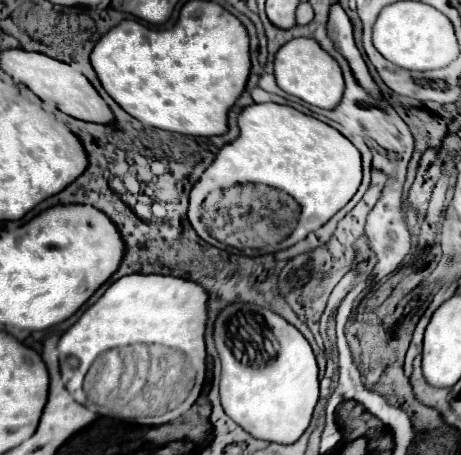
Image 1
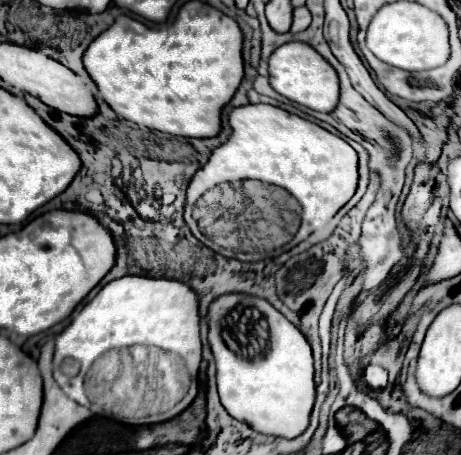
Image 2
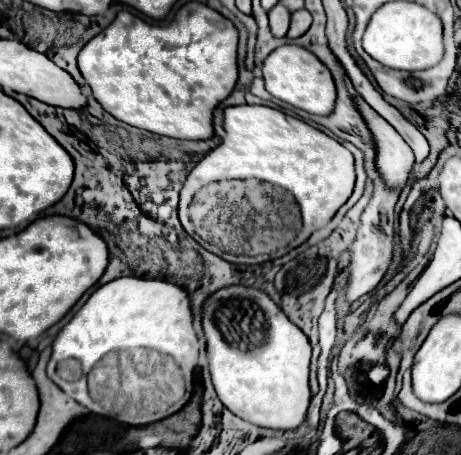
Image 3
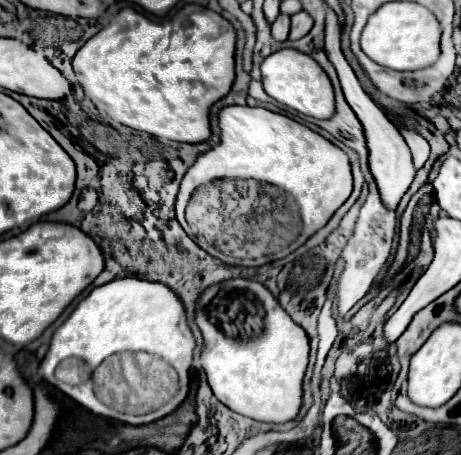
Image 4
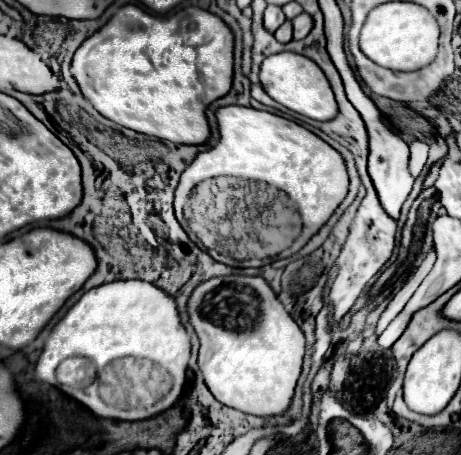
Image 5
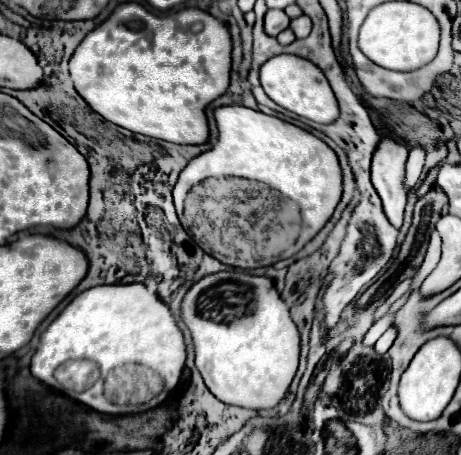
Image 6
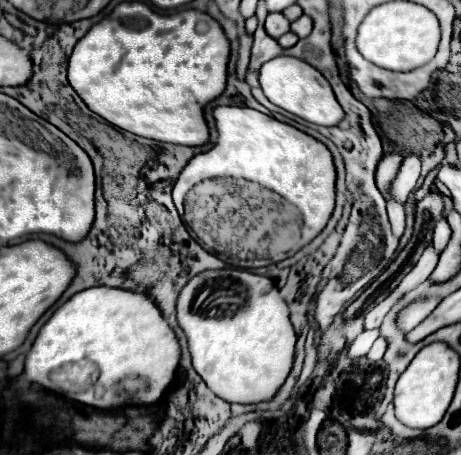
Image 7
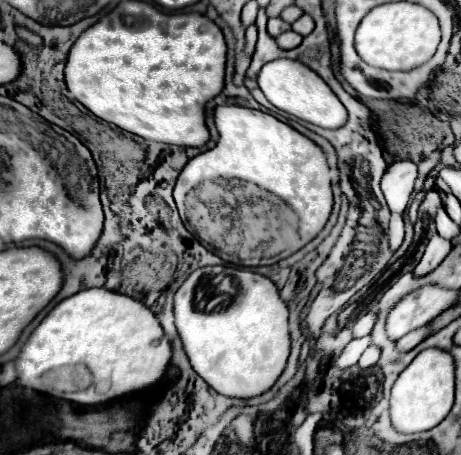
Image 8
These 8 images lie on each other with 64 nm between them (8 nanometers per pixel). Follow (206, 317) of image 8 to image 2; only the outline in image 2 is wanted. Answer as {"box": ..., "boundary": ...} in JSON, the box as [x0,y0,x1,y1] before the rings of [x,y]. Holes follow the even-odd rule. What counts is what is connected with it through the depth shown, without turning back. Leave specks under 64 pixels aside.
{"box":[208,292,314,438],"boundary":[[[230,292],[218,296],[208,308],[208,342],[216,362],[216,384],[220,402],[236,420],[244,420],[256,432],[270,436],[296,438],[300,436],[310,420],[314,406],[314,366],[312,348],[304,334],[284,318],[268,300],[258,296],[248,296],[242,292]]]}

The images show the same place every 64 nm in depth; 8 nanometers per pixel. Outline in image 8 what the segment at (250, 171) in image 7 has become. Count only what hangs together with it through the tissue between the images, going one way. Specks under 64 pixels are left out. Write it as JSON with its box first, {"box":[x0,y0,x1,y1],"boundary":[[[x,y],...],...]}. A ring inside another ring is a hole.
{"box":[174,106,332,248],"boundary":[[[218,106],[214,112],[220,140],[214,148],[194,156],[178,176],[174,186],[174,200],[184,218],[184,196],[208,178],[238,178],[252,182],[276,196],[280,196],[300,220],[300,236],[294,248],[306,246],[324,228],[332,210],[330,168],[322,148],[310,138],[280,122],[268,112],[242,108],[242,106]]]}

